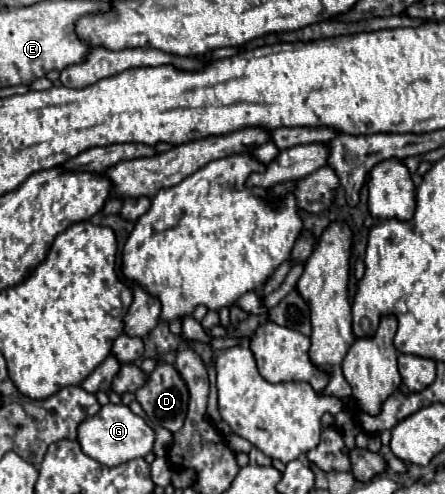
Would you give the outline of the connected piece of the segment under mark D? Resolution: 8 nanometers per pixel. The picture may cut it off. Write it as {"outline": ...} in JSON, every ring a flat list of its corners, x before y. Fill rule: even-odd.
{"outline":[[157,363,147,383,137,391,137,401,153,425,175,433,187,417,189,389,173,365]]}

